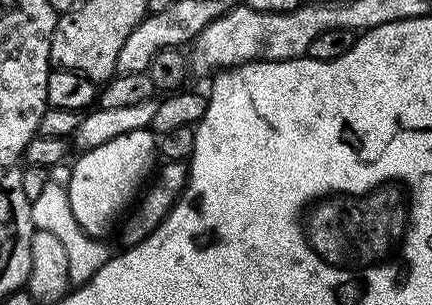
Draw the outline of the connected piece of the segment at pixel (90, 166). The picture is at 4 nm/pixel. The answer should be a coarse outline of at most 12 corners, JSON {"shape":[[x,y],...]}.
{"shape":[[126,131],[71,162],[81,227],[104,235],[153,172],[158,137]]}

